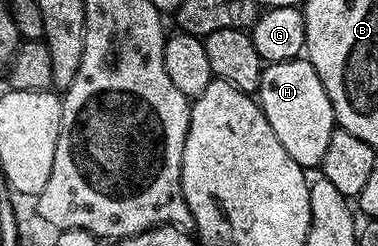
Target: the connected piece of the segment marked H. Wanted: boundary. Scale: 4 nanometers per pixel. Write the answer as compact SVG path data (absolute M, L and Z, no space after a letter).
M306 59L295 61L269 61L265 64L260 76L258 104L266 115L266 123L274 127L274 135L278 135L278 143L286 147L286 155L294 159L306 171L315 170L326 155L326 147L330 147L330 135L338 128L334 107L330 103L330 95L326 95L326 87L322 87L322 79L318 79L318 71Z

